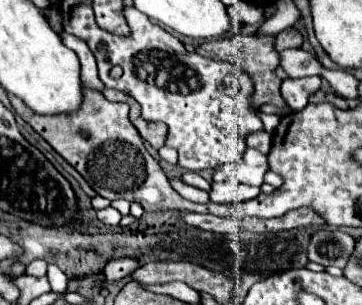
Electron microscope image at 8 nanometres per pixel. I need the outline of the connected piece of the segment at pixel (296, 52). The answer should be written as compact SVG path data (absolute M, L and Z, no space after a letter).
M287 49L279 53L281 67L291 79L309 77L309 75L323 75L325 67L315 59L315 55L303 51L303 49Z

